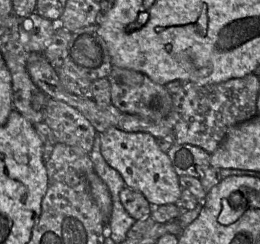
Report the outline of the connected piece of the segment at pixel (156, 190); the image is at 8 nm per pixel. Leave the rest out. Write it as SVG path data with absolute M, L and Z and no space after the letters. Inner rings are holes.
M110 127L100 134L100 139L101 154L120 173L126 186L141 192L152 206L178 203L182 193L179 176L155 137L146 132L126 132Z

